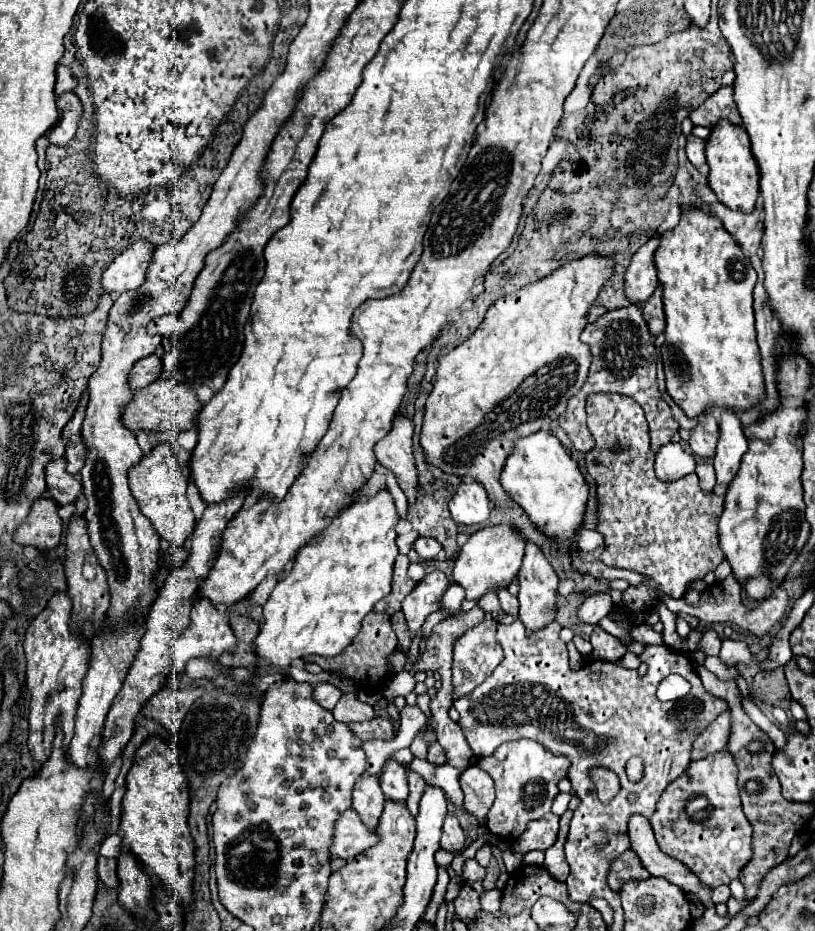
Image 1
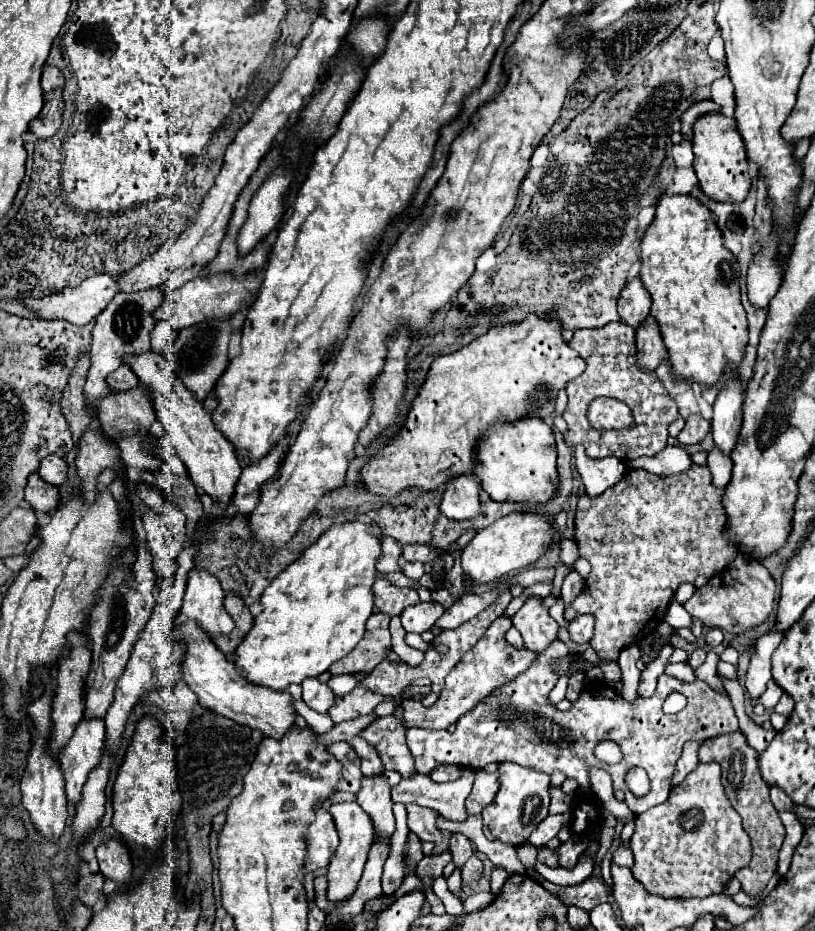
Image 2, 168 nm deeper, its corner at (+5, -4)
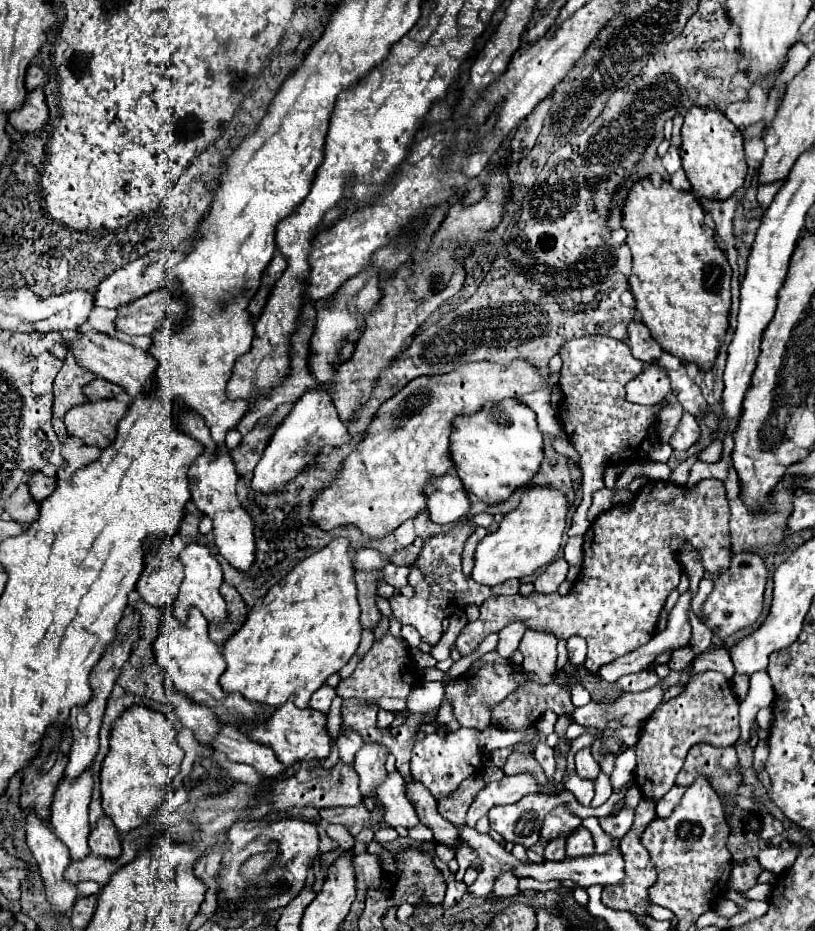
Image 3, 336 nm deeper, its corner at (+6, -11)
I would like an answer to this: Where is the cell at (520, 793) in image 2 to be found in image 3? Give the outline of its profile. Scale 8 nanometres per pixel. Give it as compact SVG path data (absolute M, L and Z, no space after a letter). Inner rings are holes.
M628 783L625 784L622 789L617 792L613 792L611 797L601 806L597 808L585 807L579 802L577 798L571 794L571 792L561 792L557 798L555 796L549 796L549 794L527 794L525 798L521 798L519 802L515 804L507 804L507 806L495 806L493 810L489 810L489 824L491 824L491 830L499 832L503 836L505 842L513 842L513 844L523 844L525 848L531 848L533 844L539 842L539 830L541 830L541 822L543 818L557 806L567 806L571 812L579 816L582 820L591 816L603 817L610 815L614 805L625 797Z

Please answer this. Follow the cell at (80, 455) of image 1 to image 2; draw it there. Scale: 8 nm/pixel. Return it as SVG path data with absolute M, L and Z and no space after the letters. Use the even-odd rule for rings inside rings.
M48 455L48 457L44 457L44 459L40 461L38 475L40 475L46 483L50 483L50 485L54 485L54 487L64 485L66 473L68 473L68 465L66 465L66 461L64 461L62 457L58 457L58 455Z

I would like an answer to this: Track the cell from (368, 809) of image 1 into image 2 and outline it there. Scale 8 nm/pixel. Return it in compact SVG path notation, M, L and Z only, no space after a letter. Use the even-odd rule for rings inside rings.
M356 801L352 803L338 803L330 809L338 835L340 835L340 845L336 849L336 853L332 855L328 869L326 869L326 879L328 879L328 887L326 887L326 897L334 903L340 905L344 903L354 891L356 885L362 877L362 869L370 851L370 845L374 843L374 827L372 827L372 819L366 815L366 811L362 811L362 807L358 807Z

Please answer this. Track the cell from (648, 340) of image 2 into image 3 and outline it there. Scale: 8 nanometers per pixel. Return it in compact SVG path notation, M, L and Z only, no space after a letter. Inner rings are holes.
M649 362L643 366L641 374L627 384L627 400L635 404L657 404L669 394L669 378L667 370L661 362Z

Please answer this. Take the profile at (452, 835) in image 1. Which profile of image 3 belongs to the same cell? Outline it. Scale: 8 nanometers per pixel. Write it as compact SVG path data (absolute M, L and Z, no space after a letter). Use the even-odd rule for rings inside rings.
M397 772L387 774L385 782L377 788L375 796L387 808L385 822L389 826L393 826L393 828L397 828L397 826L413 828L413 826L419 824L415 808L405 796L405 780L401 780L401 774L397 774Z

